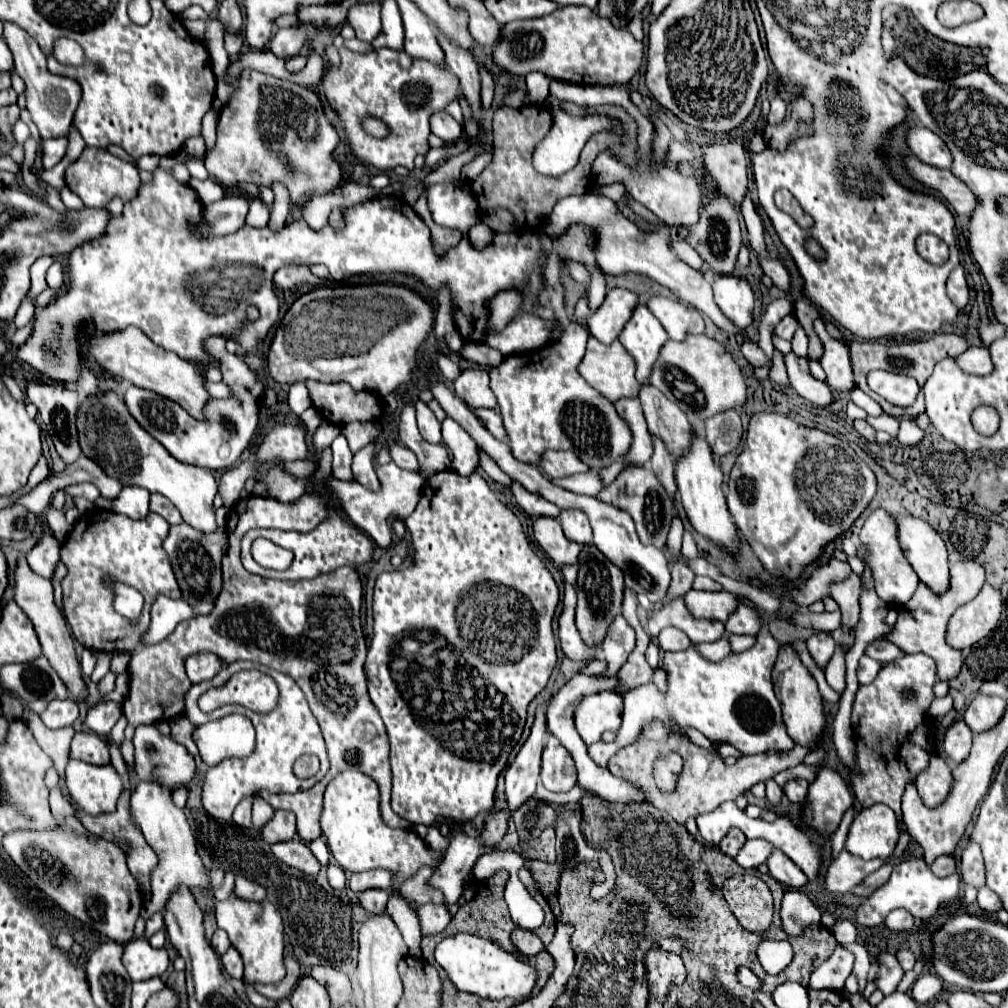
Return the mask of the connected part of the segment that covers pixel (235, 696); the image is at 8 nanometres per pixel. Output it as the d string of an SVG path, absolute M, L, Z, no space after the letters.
M251 670L237 672L223 686L211 688L205 694L201 694L199 708L203 712L211 712L213 708L235 702L253 712L269 712L277 704L277 698L279 698L277 684L269 676Z

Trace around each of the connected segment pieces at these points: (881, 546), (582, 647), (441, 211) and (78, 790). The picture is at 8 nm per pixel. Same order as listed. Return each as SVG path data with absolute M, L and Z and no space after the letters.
M877 508L863 524L861 528L861 544L869 550L869 566L873 566L873 578L875 578L875 590L881 600L885 600L891 606L905 606L911 598L920 582L914 570L911 570L909 562L905 560L897 534L895 534L895 522L893 518L883 510Z
M565 582L565 598L563 598L563 612L559 616L559 642L561 650L569 660L575 662L589 662L595 658L599 646L589 646L583 642L577 626L575 626L575 602L577 602L577 592L575 584Z
M463 182L435 184L429 188L429 210L433 220L441 226L459 228L463 234L481 218L477 218L478 205L469 198L469 188Z
M75 758L67 762L65 784L73 800L91 816L115 812L117 798L123 790L113 766L93 766Z

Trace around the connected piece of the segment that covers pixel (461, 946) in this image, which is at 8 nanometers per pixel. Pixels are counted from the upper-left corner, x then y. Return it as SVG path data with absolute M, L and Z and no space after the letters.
M465 932L443 938L435 948L435 960L445 968L447 978L457 986L457 990L477 994L489 1000L525 1000L529 998L537 982L535 968L531 964L525 964L517 954L507 952L497 942Z

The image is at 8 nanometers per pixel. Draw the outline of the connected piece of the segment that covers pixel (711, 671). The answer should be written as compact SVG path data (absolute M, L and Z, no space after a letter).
M761 626L759 636L757 636L757 644L751 650L745 650L741 654L729 654L727 658L719 660L719 662L711 662L707 658L703 658L691 644L689 650L681 650L681 652L665 652L663 656L663 668L667 670L667 692L661 692L655 684L643 684L637 686L633 690L629 690L625 694L625 710L623 710L623 726L617 732L615 740L609 743L599 741L593 746L589 746L589 756L593 758L593 762L597 766L607 768L607 762L613 754L617 754L623 746L631 746L637 738L641 738L643 730L647 724L651 724L653 720L659 720L663 726L677 726L677 730L687 730L687 728L695 728L699 730L703 736L707 736L713 744L721 746L721 744L731 744L735 746L743 756L751 756L751 754L759 754L759 752L767 752L767 750L791 750L795 746L793 738L787 734L785 722L781 718L781 708L779 708L779 700L775 698L773 692L773 684L771 684L771 670L775 664L779 652L779 642L771 636L767 626Z

